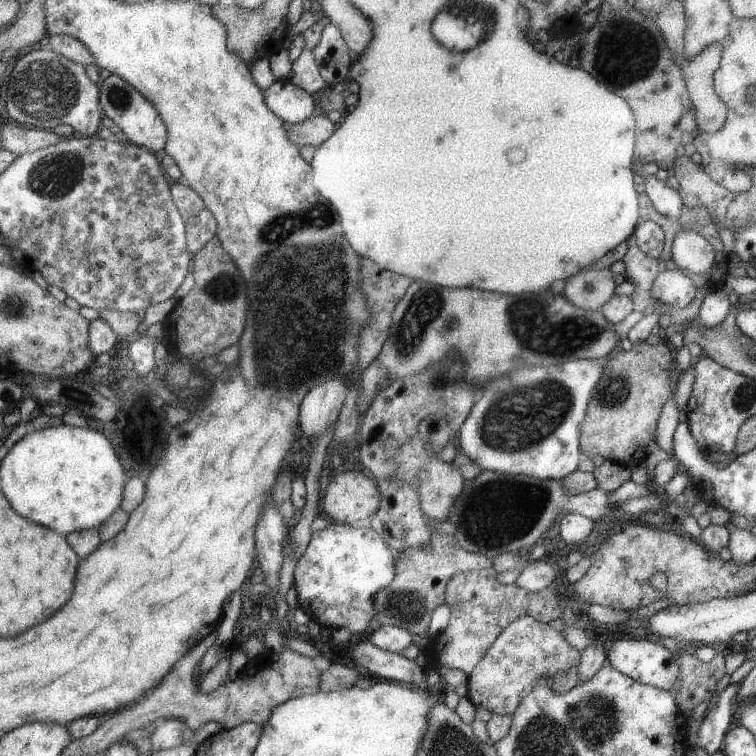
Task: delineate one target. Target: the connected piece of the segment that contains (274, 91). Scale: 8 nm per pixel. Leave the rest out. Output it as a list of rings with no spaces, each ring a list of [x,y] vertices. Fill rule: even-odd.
[[[276,80],[262,92],[262,95],[269,110],[289,125],[311,117],[313,106],[317,103],[315,96],[283,80]]]

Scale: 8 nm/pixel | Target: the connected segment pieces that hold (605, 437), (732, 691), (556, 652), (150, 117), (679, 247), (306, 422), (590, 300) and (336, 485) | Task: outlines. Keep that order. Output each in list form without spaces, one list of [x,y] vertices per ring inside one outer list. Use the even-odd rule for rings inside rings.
[[[641,341],[635,344],[632,344],[631,349],[627,349],[627,351],[621,349],[621,343],[615,345],[607,357],[607,376],[603,376],[603,380],[599,380],[599,392],[595,392],[595,400],[591,400],[591,412],[587,412],[587,416],[585,416],[583,423],[580,426],[580,444],[584,452],[584,456],[586,458],[591,458],[592,456],[601,456],[601,458],[610,460],[611,462],[617,463],[619,460],[623,462],[623,464],[629,463],[631,458],[633,458],[633,454],[637,454],[641,448],[645,448],[649,442],[653,441],[653,432],[655,432],[655,422],[659,418],[659,413],[661,407],[663,406],[663,402],[667,400],[669,396],[669,392],[671,392],[671,388],[669,388],[669,366],[671,366],[671,350],[669,350],[669,346],[667,346],[667,342],[659,341],[656,345],[649,345],[645,343],[645,341]]]
[[[729,683],[718,694],[717,702],[702,719],[697,734],[697,742],[692,746],[692,750],[696,745],[701,746],[708,755],[721,750],[733,714],[731,703],[735,702],[734,696],[737,692],[737,684],[739,683]]]
[[[522,616],[498,635],[486,654],[475,664],[474,670],[468,674],[466,697],[474,707],[485,708],[493,715],[511,717],[541,677],[551,679],[558,671],[577,667],[580,662],[581,652],[565,641],[563,633],[533,617]]]
[[[109,75],[100,82],[99,105],[102,105],[104,116],[110,118],[115,124],[114,129],[121,130],[134,145],[151,149],[153,152],[165,148],[167,140],[165,122],[161,122],[154,105],[122,77]]]
[[[686,228],[675,235],[670,248],[671,258],[677,270],[703,273],[713,262],[713,249],[701,236]]]
[[[331,379],[307,391],[299,407],[299,428],[310,440],[332,429],[343,404],[347,386],[341,379]]]
[[[603,269],[601,272],[607,272],[605,276],[597,276],[597,272],[587,272],[581,270],[564,281],[563,296],[576,307],[586,311],[599,310],[601,304],[605,304],[613,294],[615,282],[613,282],[613,273],[609,269]]]
[[[343,471],[329,479],[321,510],[329,520],[346,525],[366,523],[381,502],[381,493],[361,471]]]

